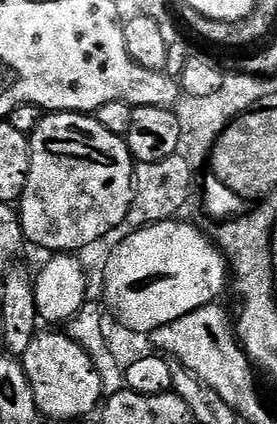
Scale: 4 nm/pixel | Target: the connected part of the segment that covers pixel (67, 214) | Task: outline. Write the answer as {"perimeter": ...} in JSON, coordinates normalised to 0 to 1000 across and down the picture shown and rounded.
{"perimeter":[[[195,264],[152,271],[144,288],[134,290],[134,302],[112,316],[105,342],[112,344],[112,410],[97,420],[97,448],[83,448],[69,474],[69,507],[76,540],[87,542],[90,564],[108,578],[177,599],[278,599],[318,573],[343,571],[394,542],[412,542],[415,533],[451,526],[466,491],[480,483],[480,436],[487,432],[487,380],[466,358],[466,342],[451,337],[451,323],[401,316],[386,297],[350,285],[347,271],[300,264]]]}

